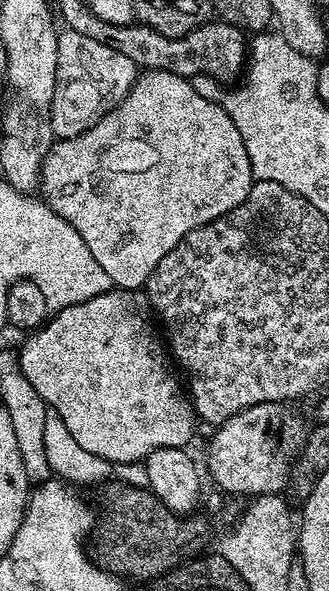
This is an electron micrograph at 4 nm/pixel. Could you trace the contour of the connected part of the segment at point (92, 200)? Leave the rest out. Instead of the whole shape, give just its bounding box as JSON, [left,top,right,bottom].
[38,69,253,291]

